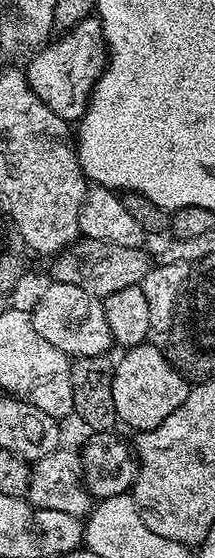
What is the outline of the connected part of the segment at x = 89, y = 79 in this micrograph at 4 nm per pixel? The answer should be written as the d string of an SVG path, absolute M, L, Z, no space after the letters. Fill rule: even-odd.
M90 16L79 21L74 27L64 31L57 39L46 43L39 51L30 57L30 64L25 68L27 82L33 88L35 95L57 116L61 116L69 124L79 121L87 110L90 94L106 66L106 42L103 38L103 26L97 16Z

